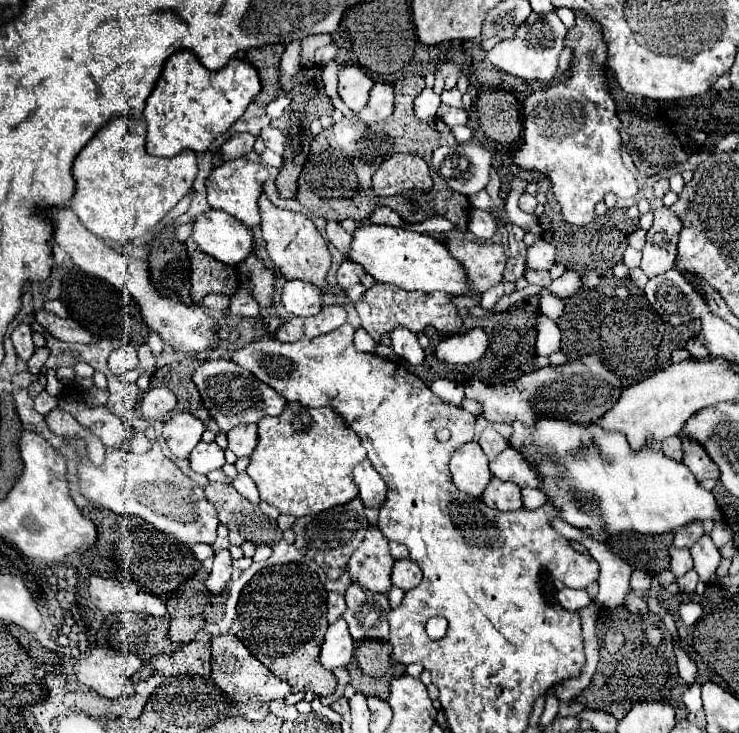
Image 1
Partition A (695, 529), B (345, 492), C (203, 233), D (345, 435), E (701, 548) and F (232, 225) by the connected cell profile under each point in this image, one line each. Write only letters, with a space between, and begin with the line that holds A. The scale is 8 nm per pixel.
A
B D
C F
E

